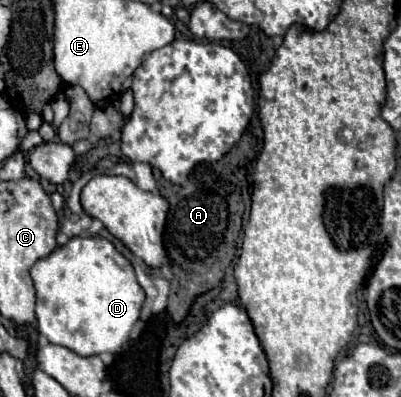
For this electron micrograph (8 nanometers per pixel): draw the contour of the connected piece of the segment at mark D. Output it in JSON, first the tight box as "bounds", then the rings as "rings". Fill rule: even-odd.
{"bounds":[31,237,145,357],"rings":[[[73,237],[67,245],[37,261],[31,269],[31,279],[36,291],[38,332],[45,335],[53,345],[73,349],[73,353],[81,353],[83,357],[117,353],[127,343],[145,301],[145,291],[139,287],[131,263],[103,237]]]}

